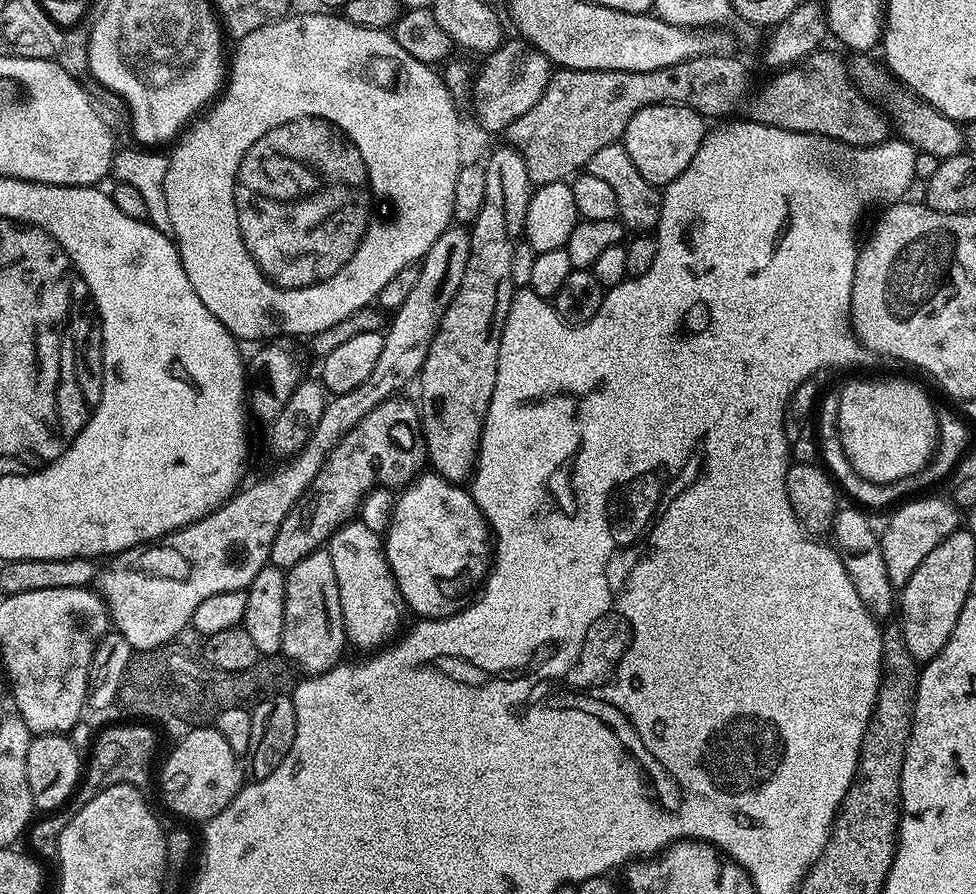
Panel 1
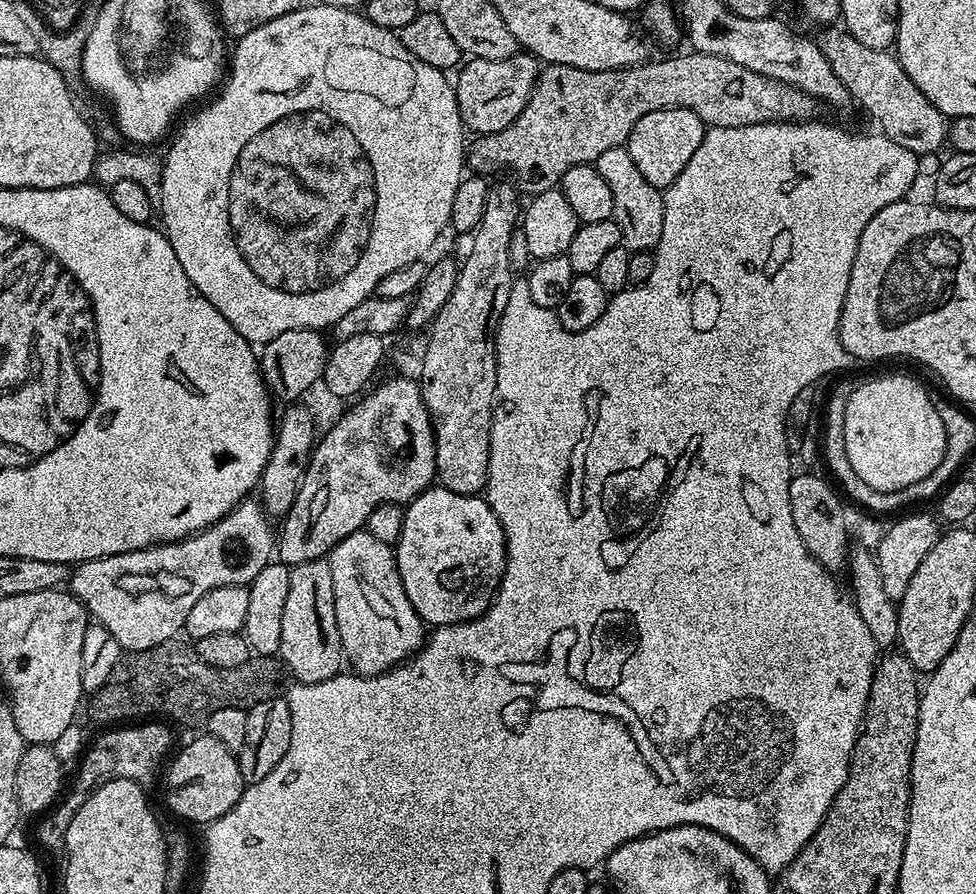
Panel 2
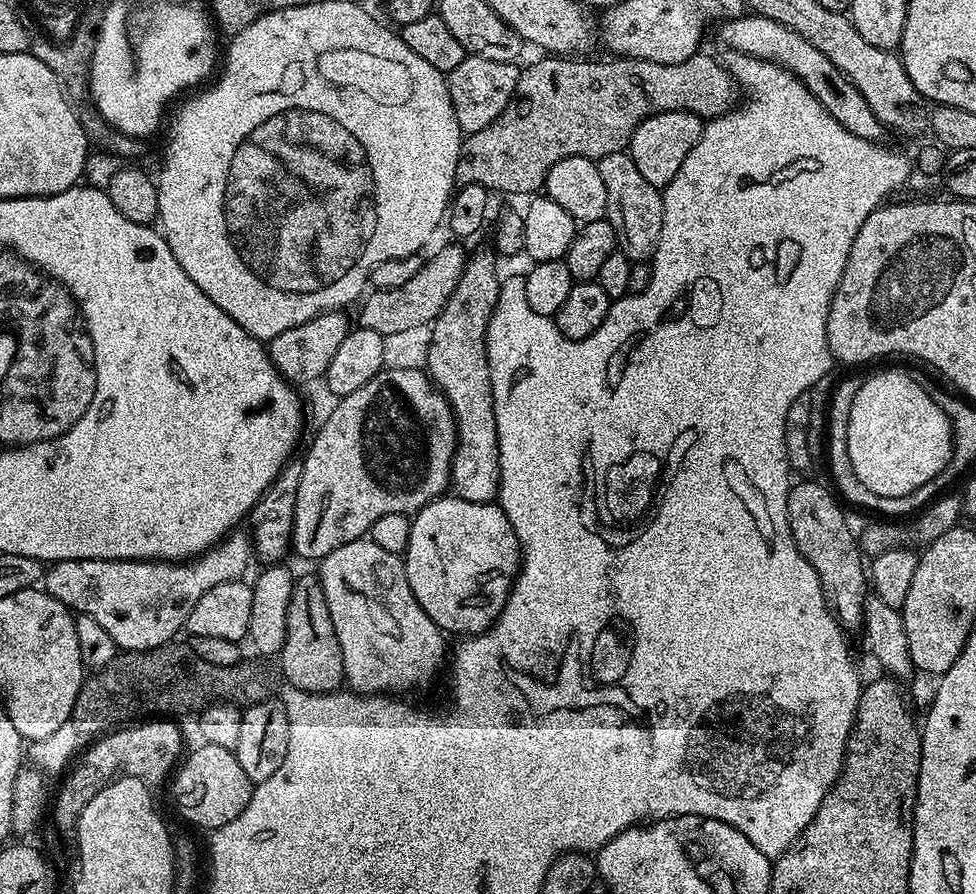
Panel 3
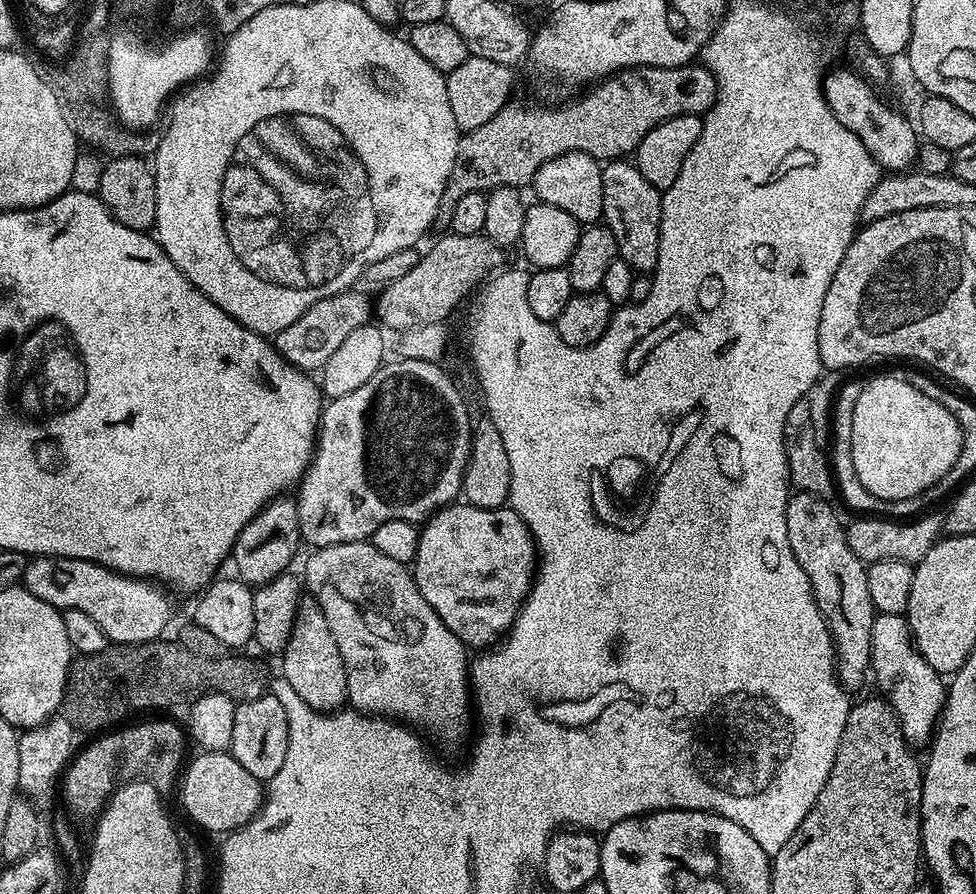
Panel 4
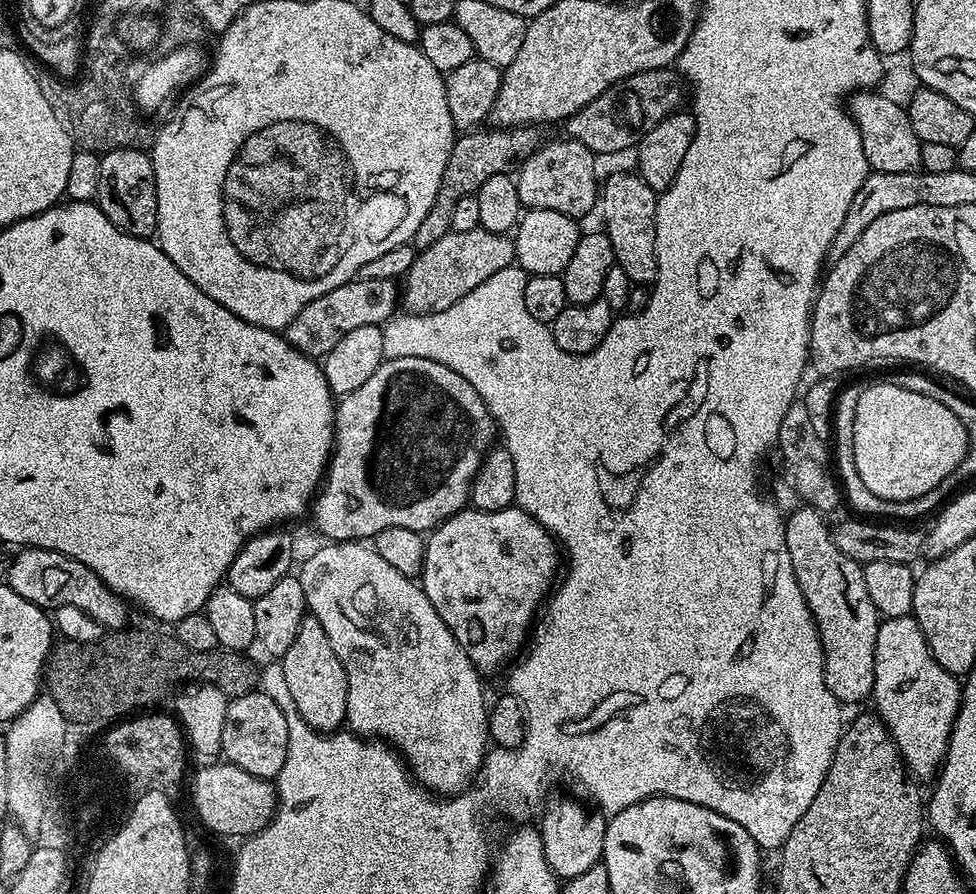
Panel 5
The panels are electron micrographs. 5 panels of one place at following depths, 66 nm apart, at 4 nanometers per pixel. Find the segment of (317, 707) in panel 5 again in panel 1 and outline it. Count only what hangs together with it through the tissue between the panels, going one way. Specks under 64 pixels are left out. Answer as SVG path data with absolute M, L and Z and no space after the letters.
M317 550L302 558L302 562L287 569L286 575L288 581L286 582L286 626L282 630L283 655L308 676L329 672L341 663L343 656L340 655L343 654L344 648L346 649L342 602L338 598L338 582L334 578L334 562L330 562L330 554L327 550Z

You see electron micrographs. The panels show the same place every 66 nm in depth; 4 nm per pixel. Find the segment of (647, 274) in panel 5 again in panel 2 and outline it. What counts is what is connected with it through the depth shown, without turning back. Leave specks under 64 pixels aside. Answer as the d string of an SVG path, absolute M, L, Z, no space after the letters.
M621 146L605 150L602 154L598 154L598 158L594 162L594 169L600 175L603 187L612 196L612 219L616 221L623 247L627 248L629 253L646 252L655 249L656 244L660 241L662 234L662 218L664 217L664 194L663 191L654 186L650 186L650 182L646 182L646 178L642 178L642 174L638 170L638 166L634 166L634 158L630 158L627 147Z

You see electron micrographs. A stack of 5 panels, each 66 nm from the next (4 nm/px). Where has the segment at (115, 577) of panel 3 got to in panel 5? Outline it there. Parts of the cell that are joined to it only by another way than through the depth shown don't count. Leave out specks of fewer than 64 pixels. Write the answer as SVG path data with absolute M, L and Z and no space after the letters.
M21 547L17 552L20 553L13 558L12 565L8 568L6 583L14 590L14 594L22 594L26 602L34 602L45 610L74 606L88 612L90 618L98 621L104 630L120 630L129 623L129 605L124 597L110 590L110 586L106 586L106 582L102 582L102 578L98 578L98 574L94 574L90 566L82 566L82 562L66 554L58 554L45 548Z

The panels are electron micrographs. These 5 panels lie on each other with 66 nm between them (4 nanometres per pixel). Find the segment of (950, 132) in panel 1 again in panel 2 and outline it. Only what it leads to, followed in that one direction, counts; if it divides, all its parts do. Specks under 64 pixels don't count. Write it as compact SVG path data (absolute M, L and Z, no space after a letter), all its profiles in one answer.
M828 26L821 32L824 33L818 36L818 43L826 62L830 62L830 70L834 70L838 82L846 86L853 101L861 104L865 114L881 128L877 129L885 141L917 154L940 152L945 147L949 121L928 101L926 94L914 86L910 74L906 74L891 51L862 46L858 38L840 26Z

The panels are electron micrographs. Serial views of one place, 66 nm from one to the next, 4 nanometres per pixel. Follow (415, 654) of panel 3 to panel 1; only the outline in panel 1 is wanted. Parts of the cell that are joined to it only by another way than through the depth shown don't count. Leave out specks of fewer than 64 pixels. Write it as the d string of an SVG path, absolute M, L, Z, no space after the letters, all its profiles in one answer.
M349 522L332 535L326 550L330 554L330 562L334 562L334 578L338 582L338 598L342 602L347 643L357 644L360 648L372 648L368 650L383 649L397 639L406 605L388 565L381 533L369 530L359 522Z

